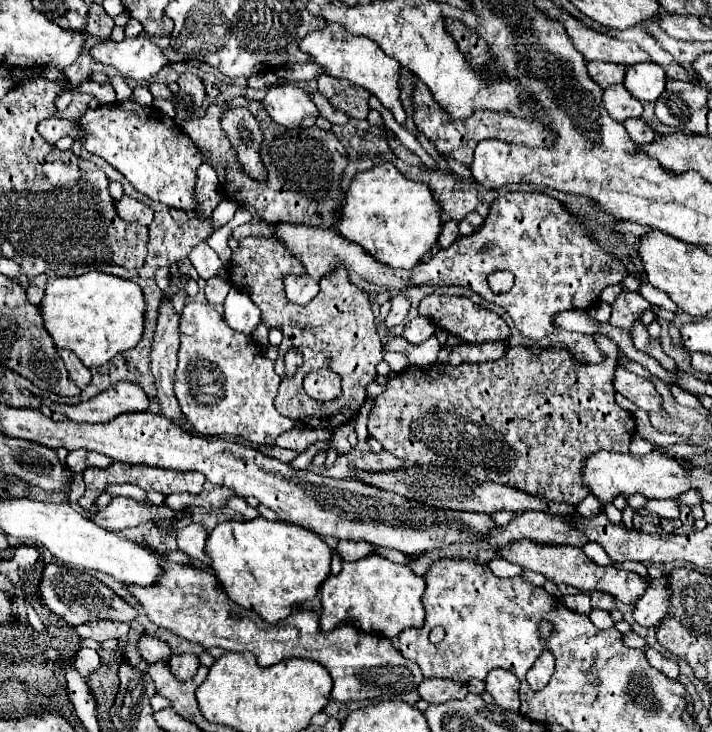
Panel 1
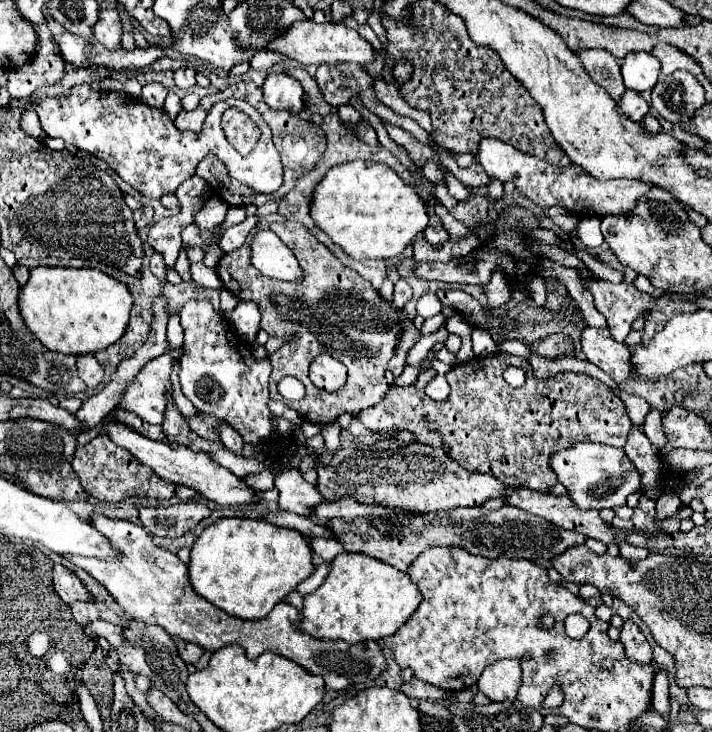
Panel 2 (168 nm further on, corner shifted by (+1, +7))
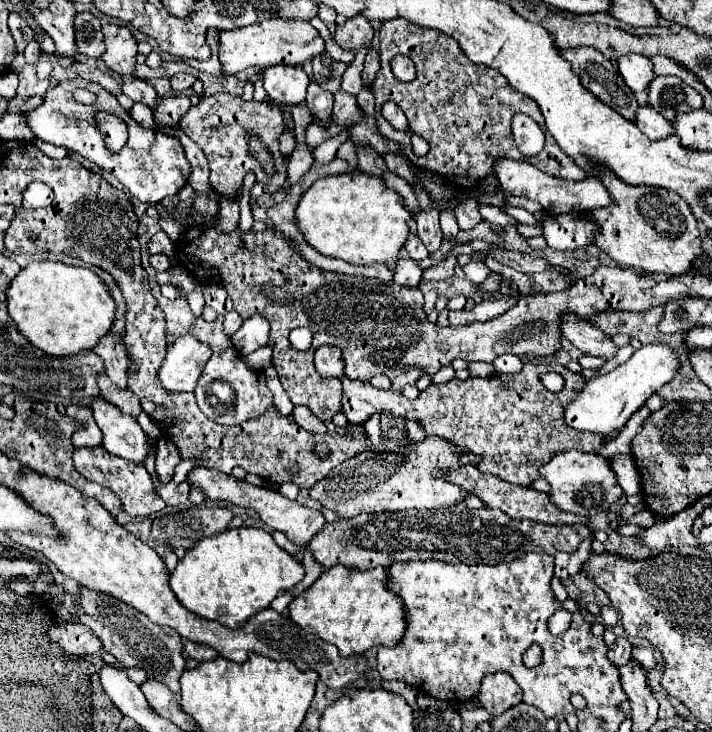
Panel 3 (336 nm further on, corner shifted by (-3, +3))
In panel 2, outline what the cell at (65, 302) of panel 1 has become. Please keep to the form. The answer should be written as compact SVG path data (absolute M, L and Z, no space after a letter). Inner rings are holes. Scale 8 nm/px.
M35 267L19 293L19 309L31 333L51 351L85 355L117 343L127 325L133 297L125 283L99 269Z

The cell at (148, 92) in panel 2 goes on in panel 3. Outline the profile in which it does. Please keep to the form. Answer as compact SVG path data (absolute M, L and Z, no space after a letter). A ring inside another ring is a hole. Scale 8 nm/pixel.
M175 95L175 97L161 97L157 103L157 113L155 115L155 123L159 127L159 123L165 125L177 125L177 121L181 119L181 115L191 107L191 101L187 95Z

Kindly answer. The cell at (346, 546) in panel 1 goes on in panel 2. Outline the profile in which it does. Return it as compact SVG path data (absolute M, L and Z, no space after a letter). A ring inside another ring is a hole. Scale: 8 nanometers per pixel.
M321 537L311 539L311 549L313 549L313 553L317 553L327 563L331 563L339 553L345 551L341 541L337 541L337 539L321 539Z

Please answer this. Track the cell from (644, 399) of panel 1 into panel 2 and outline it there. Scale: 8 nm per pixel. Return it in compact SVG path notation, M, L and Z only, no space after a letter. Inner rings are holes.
M587 327L581 335L581 349L585 357L599 369L603 369L613 381L625 383L637 379L633 377L633 367L629 361L631 351L627 349L627 345L617 343L607 327Z

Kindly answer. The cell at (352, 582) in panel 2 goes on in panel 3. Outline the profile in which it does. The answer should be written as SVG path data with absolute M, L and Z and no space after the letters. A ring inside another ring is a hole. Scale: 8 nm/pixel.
M335 565L325 571L309 591L291 601L289 615L299 627L309 627L319 639L337 645L343 657L359 655L379 645L395 647L407 625L403 603L387 589L387 573L383 567L359 571Z

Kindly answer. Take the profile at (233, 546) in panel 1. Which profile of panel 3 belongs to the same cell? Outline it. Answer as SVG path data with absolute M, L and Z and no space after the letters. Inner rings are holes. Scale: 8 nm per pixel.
M237 527L225 529L189 549L171 571L169 585L177 601L191 613L237 629L251 615L269 607L279 593L297 585L303 575L303 565L277 547L271 533L257 527Z

